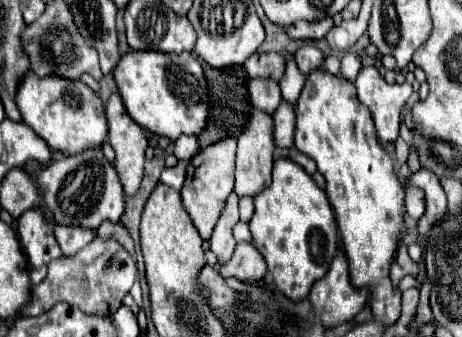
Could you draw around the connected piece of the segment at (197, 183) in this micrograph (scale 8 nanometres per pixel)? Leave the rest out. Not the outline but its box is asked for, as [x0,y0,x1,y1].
[181,137,237,239]

